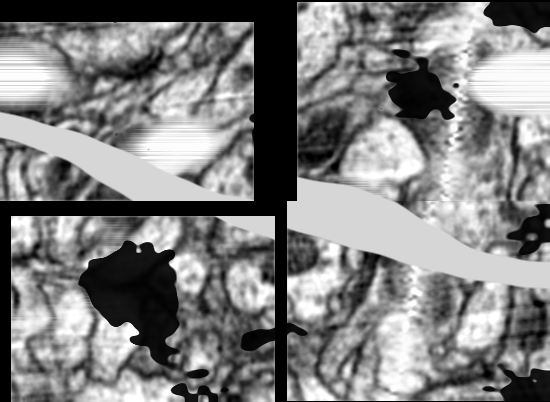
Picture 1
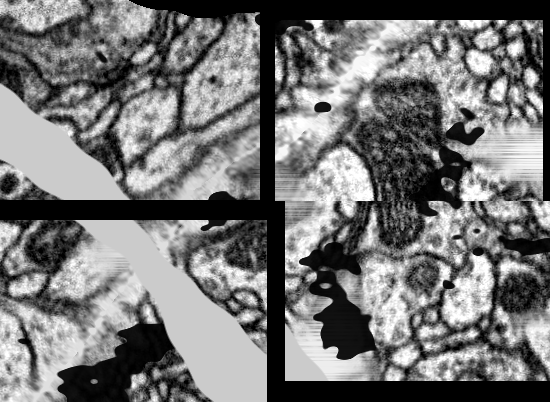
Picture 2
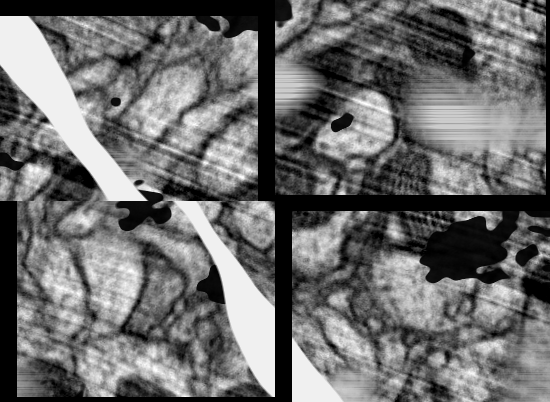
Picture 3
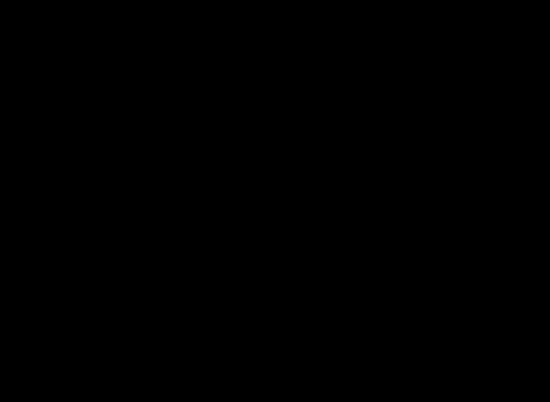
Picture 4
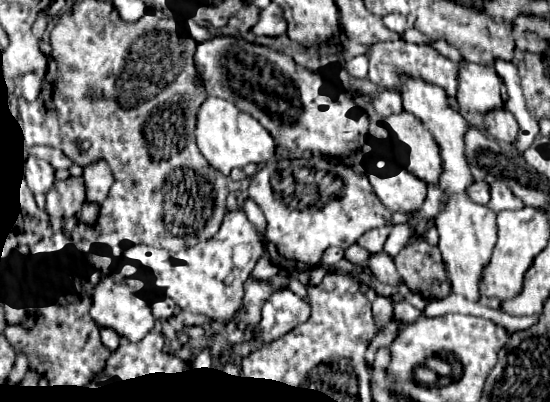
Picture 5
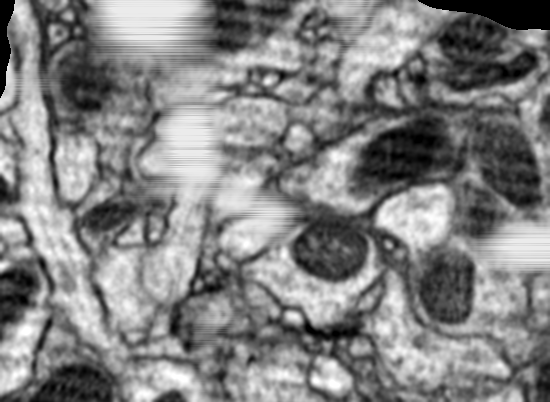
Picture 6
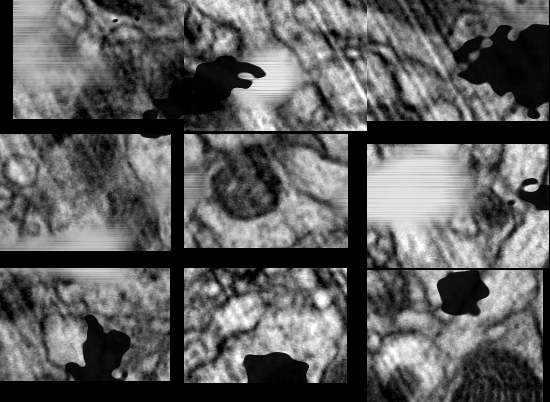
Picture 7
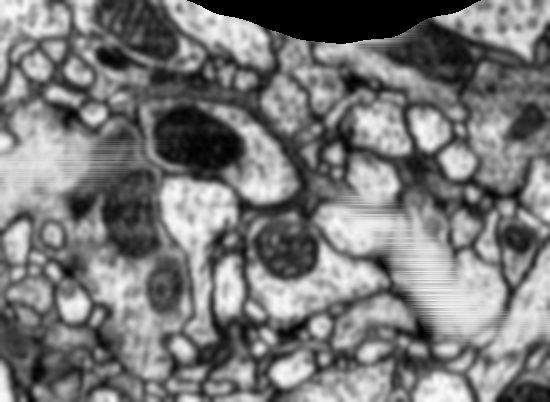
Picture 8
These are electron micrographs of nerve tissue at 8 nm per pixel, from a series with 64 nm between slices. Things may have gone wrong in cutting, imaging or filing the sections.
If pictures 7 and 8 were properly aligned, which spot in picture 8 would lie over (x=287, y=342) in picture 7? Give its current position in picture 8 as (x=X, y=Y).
(x=333, y=400)

